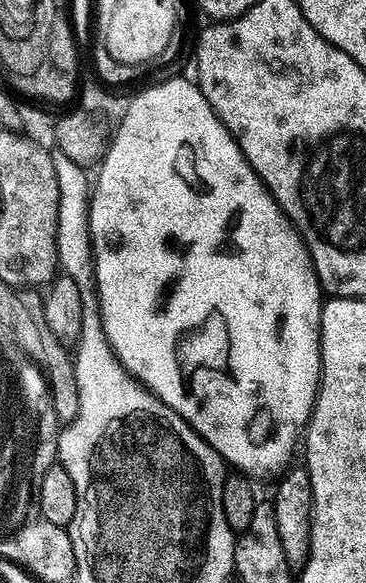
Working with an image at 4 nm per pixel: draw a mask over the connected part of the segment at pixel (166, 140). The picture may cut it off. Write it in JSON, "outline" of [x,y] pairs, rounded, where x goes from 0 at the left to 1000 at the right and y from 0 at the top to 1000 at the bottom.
{"outline":[[[522,134],[514,136],[459,136],[451,142],[426,142],[418,149],[404,149],[396,156],[383,156],[361,170],[361,178],[350,184],[350,192],[328,204],[328,213],[317,218],[317,233],[303,233],[279,271],[270,274],[268,288],[273,295],[257,300],[257,319],[249,322],[240,343],[240,389],[243,412],[251,417],[254,468],[262,472],[265,516],[273,521],[276,554],[284,559],[284,575],[295,580],[295,590],[306,602],[328,616],[328,624],[361,643],[363,650],[415,672],[434,690],[451,691],[475,708],[486,708],[525,734],[560,753],[568,762],[612,786],[615,796],[634,794],[648,810],[680,818],[699,815],[732,815],[740,808],[765,811],[801,792],[798,772],[811,772],[814,755],[825,741],[839,734],[842,717],[852,712],[852,698],[863,693],[863,674],[874,659],[874,528],[880,525],[880,501],[874,484],[863,475],[863,463],[852,455],[852,444],[842,439],[842,431],[831,425],[831,412],[801,389],[798,381],[770,367],[765,355],[749,345],[743,333],[721,322],[721,312],[694,297],[694,290],[672,276],[672,269],[650,256],[639,235],[607,214],[607,208],[585,194],[585,187],[563,173],[563,166],[549,160],[544,148]]]}

